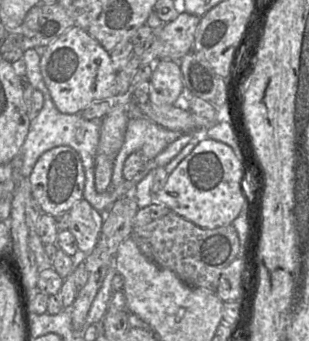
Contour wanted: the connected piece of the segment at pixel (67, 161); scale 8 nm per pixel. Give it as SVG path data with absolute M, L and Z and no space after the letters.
M59 146L44 152L27 179L31 195L40 209L54 217L69 212L76 202L83 199L86 177L82 159L79 153L69 146Z

